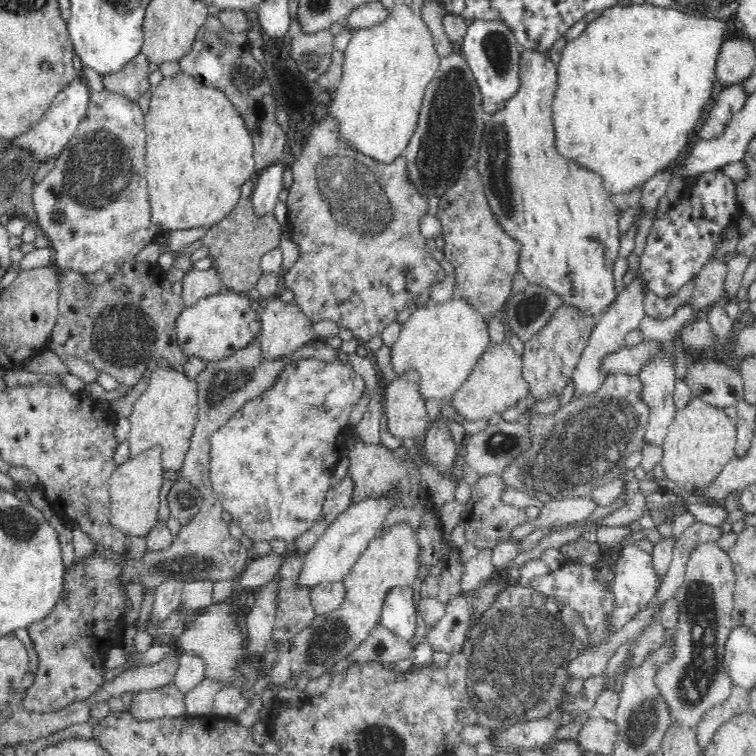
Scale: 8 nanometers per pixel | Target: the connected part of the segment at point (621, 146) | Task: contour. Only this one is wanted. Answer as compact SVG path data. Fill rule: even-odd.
M644 1L644 4L614 4L597 12L594 20L587 23L582 35L564 46L557 66L558 86L553 100L553 125L558 150L600 173L605 190L611 195L628 193L638 186L643 186L651 177L658 174L659 169L674 165L684 155L685 147L689 144L688 138L696 127L698 118L704 115L719 87L715 71L718 55L726 42L724 35L730 30L736 30L733 19L734 17L728 16L706 16L703 13L688 14L674 7L658 6L648 1Z

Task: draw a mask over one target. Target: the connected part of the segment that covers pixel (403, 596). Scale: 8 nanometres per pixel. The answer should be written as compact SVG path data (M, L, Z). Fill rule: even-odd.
M396 584L386 590L380 622L387 629L409 640L415 632L416 614L413 585Z

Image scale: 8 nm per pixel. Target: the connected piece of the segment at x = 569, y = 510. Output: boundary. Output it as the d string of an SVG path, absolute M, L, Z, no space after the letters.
M588 495L586 497L574 497L566 499L551 499L540 508L540 514L529 520L529 518L511 529L508 541L521 544L520 541L530 536L537 530L548 527L560 527L570 523L586 521L598 507L594 500Z

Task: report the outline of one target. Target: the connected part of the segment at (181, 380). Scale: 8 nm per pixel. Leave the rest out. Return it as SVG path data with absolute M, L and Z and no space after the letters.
M173 366L155 367L151 371L148 386L136 400L129 417L130 457L135 458L153 445L160 445L163 449L162 460L165 470L178 471L189 450L191 434L197 422L197 380L188 378L186 374L173 369Z

